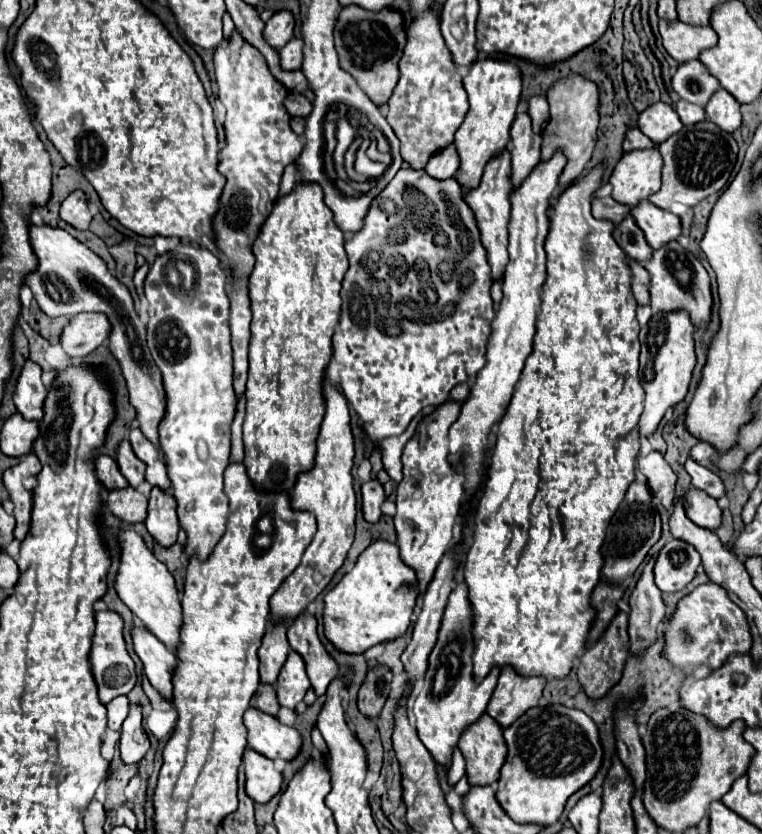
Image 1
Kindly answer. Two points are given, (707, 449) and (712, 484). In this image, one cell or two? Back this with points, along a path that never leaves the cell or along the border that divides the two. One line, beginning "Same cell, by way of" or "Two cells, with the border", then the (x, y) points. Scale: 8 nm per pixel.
Two cells, with the border (690, 457), (693, 457), (693, 459), (696, 460), (696, 462), (708, 466)

